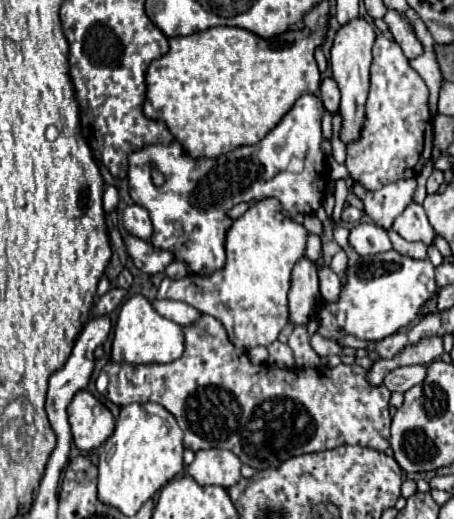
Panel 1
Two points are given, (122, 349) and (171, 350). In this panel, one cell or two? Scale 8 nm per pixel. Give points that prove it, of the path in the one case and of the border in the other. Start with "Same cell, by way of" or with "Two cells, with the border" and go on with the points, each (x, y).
Same cell, by way of (146, 350)

